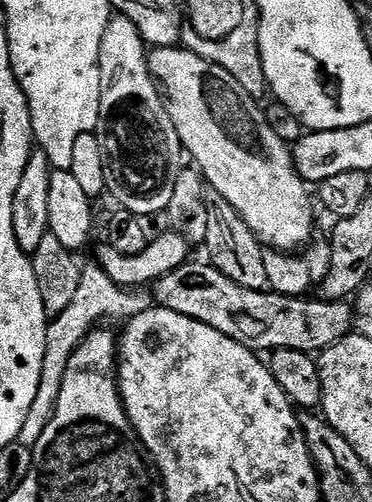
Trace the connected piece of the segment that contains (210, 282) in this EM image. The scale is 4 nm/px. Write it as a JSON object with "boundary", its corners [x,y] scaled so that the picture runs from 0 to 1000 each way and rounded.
{"boundary":[[[505,520],[465,536],[411,566],[414,602],[465,624],[519,631],[605,663],[626,679],[659,687],[688,703],[726,703],[755,695],[788,695],[828,703],[882,699],[898,683],[914,683],[946,665],[954,624],[933,600],[882,600],[866,592],[798,592],[750,588],[734,578],[683,580],[616,560],[565,522]]]}

